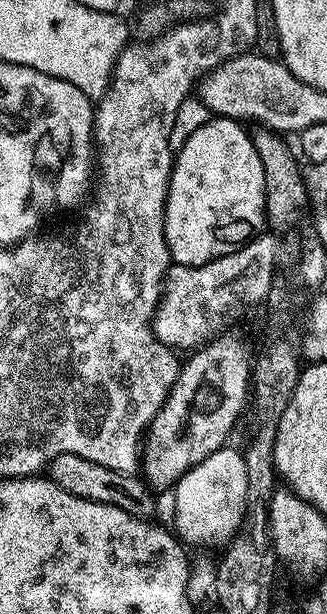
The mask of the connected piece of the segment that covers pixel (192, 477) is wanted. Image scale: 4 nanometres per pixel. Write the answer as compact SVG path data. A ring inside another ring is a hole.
M225 445L223 447L219 447L217 451L214 453L210 453L210 457L206 457L202 460L198 465L194 465L190 470L183 475L180 480L175 485L174 494L176 494L176 527L174 526L174 531L177 536L185 544L191 545L191 543L221 543L227 542L232 539L232 537L239 530L240 526L243 523L244 514L247 509L247 501L246 501L246 461L244 460L243 454L239 450L235 451L232 448L232 445Z

